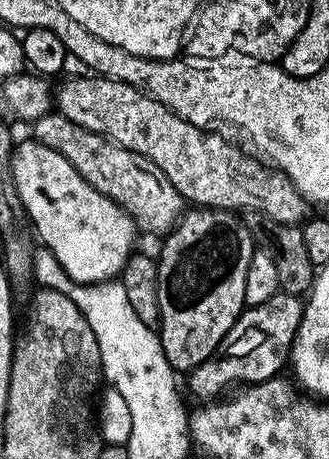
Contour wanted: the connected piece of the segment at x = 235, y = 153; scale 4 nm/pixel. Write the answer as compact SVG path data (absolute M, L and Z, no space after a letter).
M98 75L72 76L65 81L60 89L58 86L53 97L58 113L77 123L77 127L108 137L161 167L184 202L209 209L258 210L275 221L292 223L302 222L308 216L308 202L287 176L268 167L262 160L254 161L225 138L189 124L184 117L177 116L148 93L140 93L129 83Z

